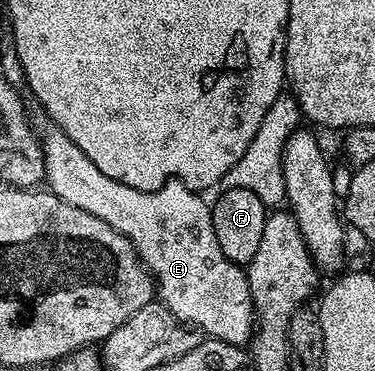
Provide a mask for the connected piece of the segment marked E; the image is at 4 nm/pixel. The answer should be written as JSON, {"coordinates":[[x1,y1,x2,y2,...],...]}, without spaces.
{"coordinates":[[45,114,35,115,32,120,34,135,42,146,44,166,46,167,45,183,68,206,76,206,80,210,88,210,88,214,96,214,112,230,124,234,138,251,143,266,150,273,157,299,177,320,201,330,207,337,223,340,239,346,249,345,254,334,254,307,252,294,248,286,243,265,233,264,224,258,224,250,220,250,220,242,216,242,216,234,212,230,211,205,201,200,195,189,184,186,181,182,171,182,160,186,160,190,136,190,132,186,124,186,124,182,116,182,108,178,108,174,100,174,96,162,60,130,54,121]]}

